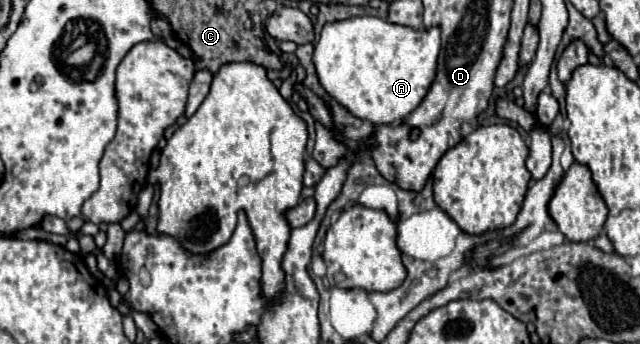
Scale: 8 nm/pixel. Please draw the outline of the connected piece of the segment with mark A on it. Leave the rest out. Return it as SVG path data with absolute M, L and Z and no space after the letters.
M376 16L328 22L314 46L314 66L324 90L354 116L372 124L404 120L428 94L436 78L440 28L416 30Z

